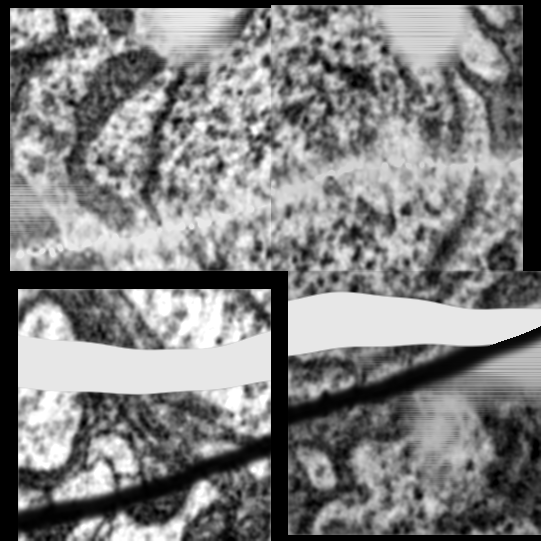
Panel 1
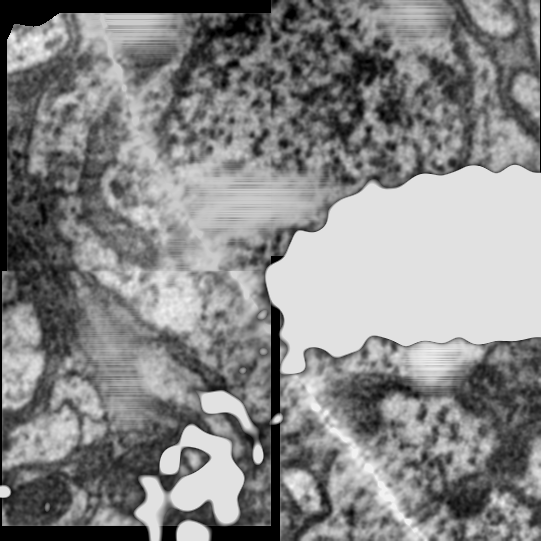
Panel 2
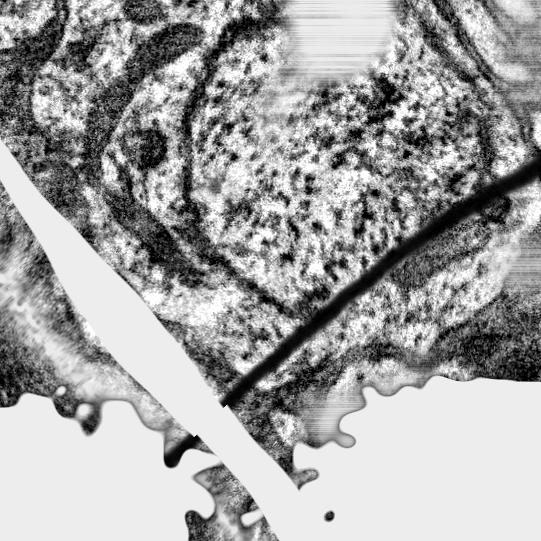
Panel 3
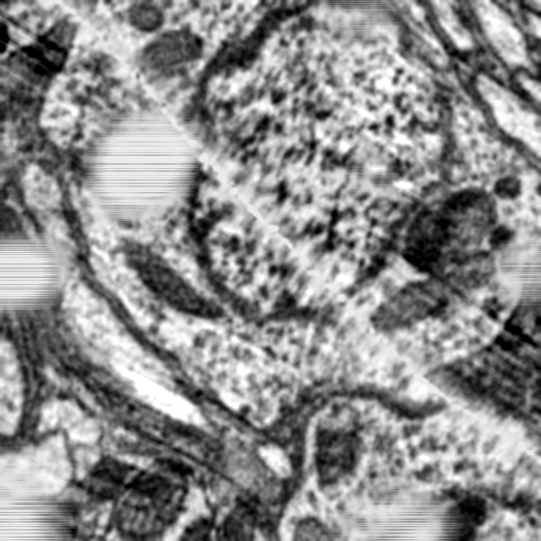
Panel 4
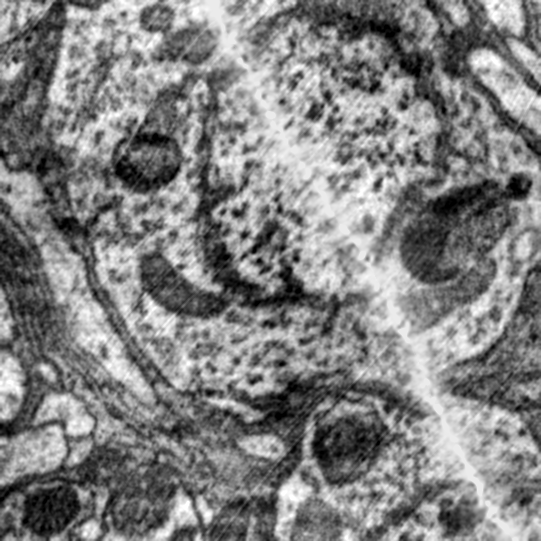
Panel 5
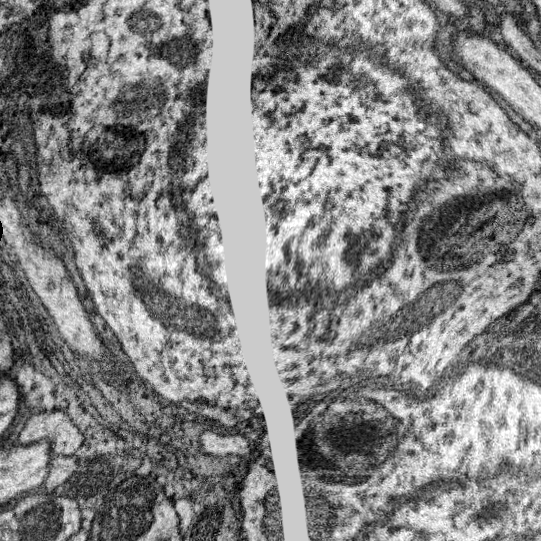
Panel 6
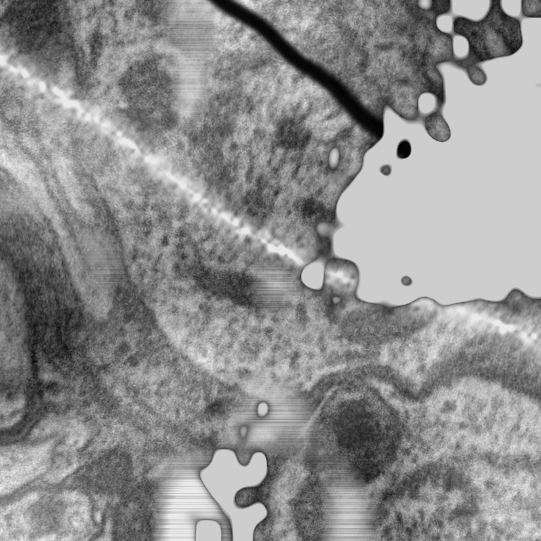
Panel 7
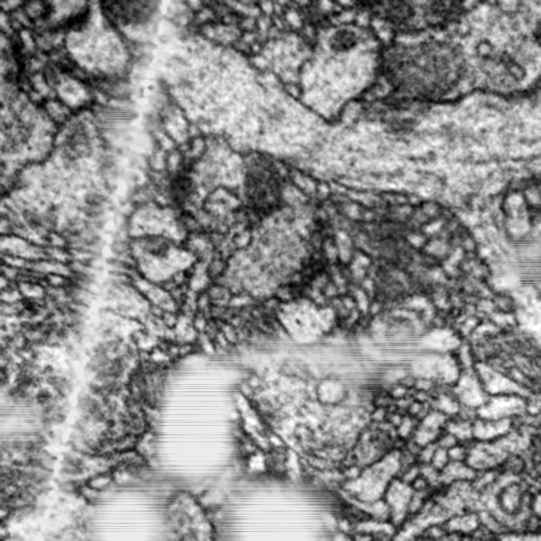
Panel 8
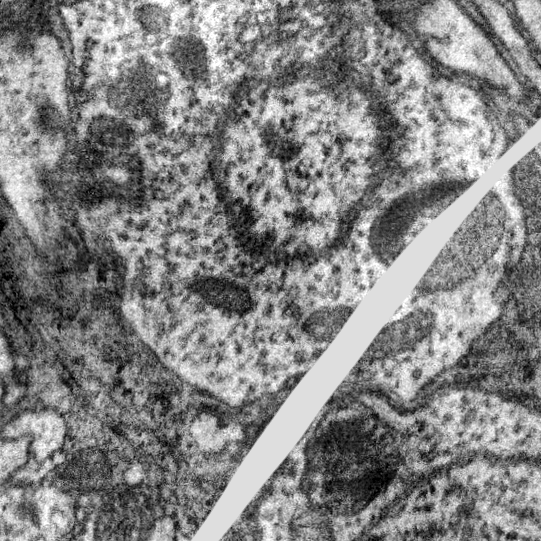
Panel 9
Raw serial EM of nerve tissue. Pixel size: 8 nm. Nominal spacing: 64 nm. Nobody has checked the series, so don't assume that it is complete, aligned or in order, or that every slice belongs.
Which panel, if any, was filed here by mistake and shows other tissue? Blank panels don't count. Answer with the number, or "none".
8

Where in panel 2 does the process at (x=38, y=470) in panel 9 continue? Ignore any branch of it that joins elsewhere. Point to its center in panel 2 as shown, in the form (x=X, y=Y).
(x=92, y=431)

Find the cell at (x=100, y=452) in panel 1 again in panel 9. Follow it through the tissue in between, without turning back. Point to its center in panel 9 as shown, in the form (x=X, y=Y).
(x=47, y=428)

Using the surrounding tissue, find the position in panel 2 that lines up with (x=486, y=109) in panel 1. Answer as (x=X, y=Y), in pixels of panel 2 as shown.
(x=504, y=69)

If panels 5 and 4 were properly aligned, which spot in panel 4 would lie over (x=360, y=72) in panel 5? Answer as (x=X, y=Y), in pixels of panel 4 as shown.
(x=361, y=73)

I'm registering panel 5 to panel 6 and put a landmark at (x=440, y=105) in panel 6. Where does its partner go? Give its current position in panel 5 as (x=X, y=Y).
(x=430, y=100)

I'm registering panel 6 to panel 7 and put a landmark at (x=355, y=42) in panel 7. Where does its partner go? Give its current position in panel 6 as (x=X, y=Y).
(x=368, y=45)

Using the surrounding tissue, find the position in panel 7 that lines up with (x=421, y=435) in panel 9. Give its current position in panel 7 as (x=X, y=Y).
(x=423, y=422)

